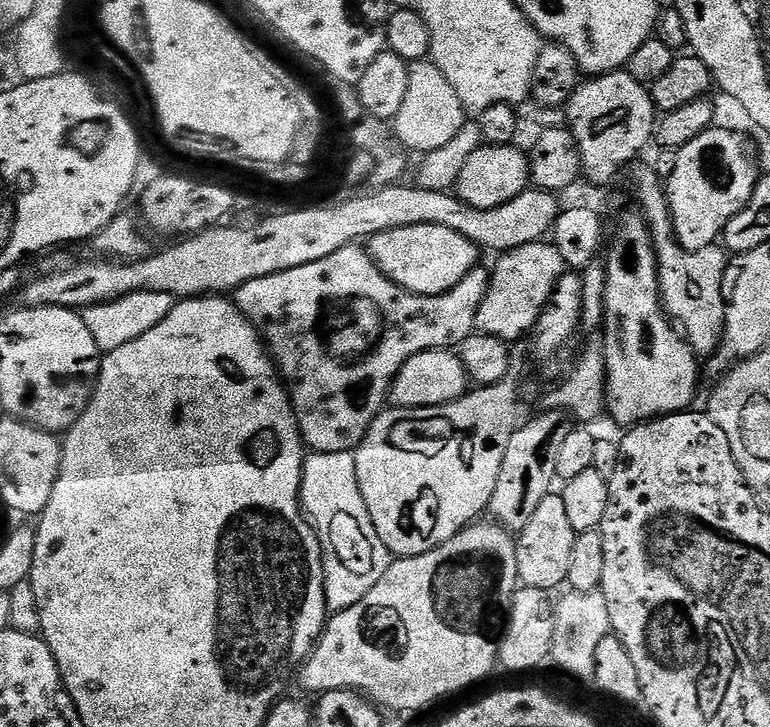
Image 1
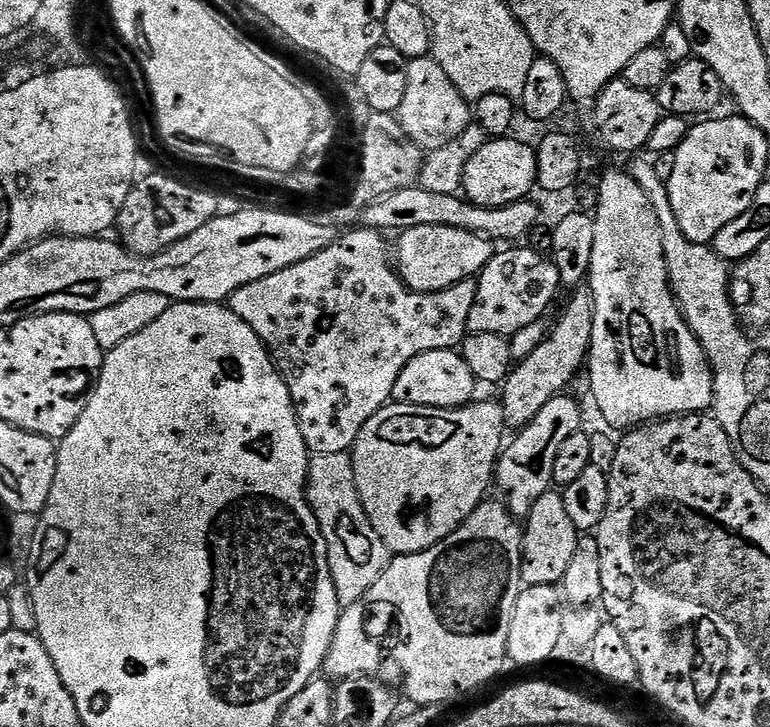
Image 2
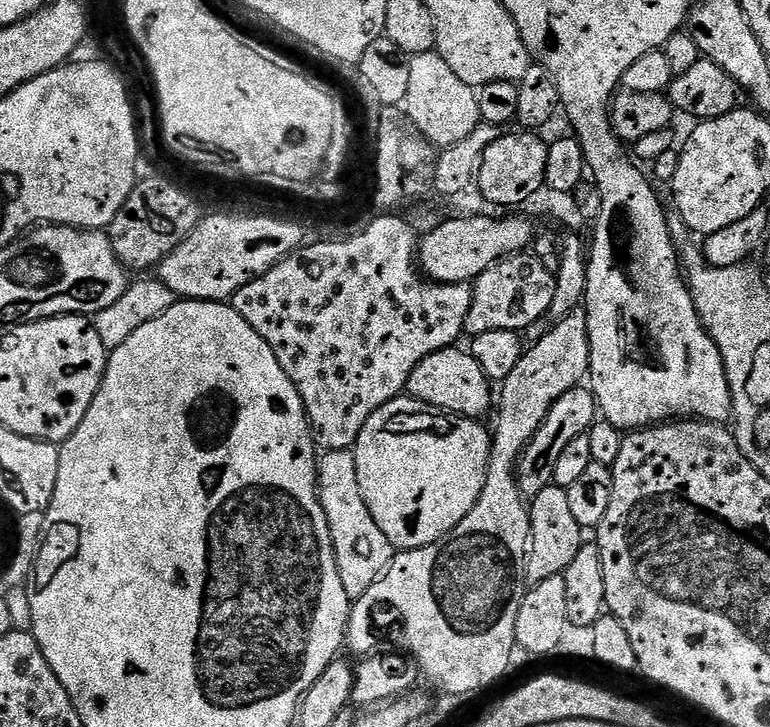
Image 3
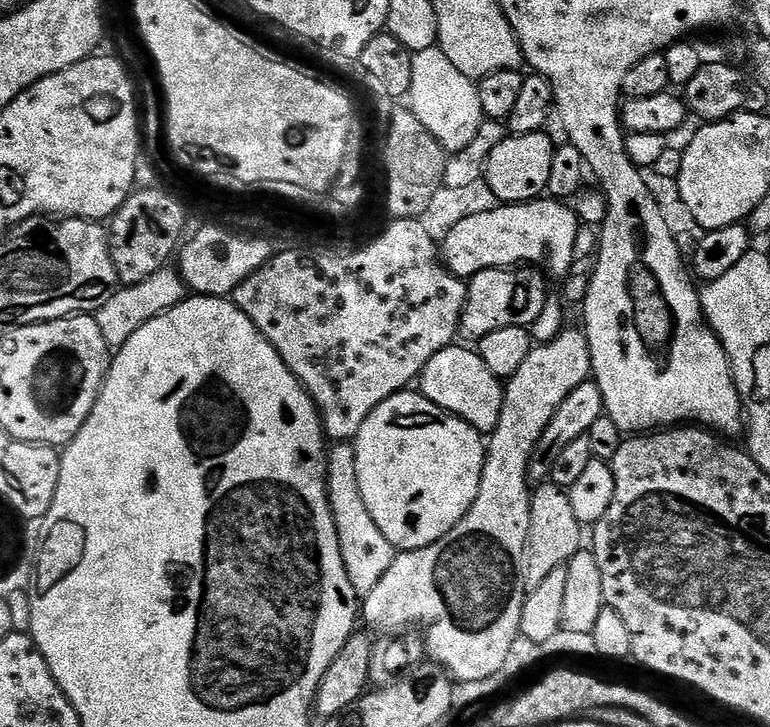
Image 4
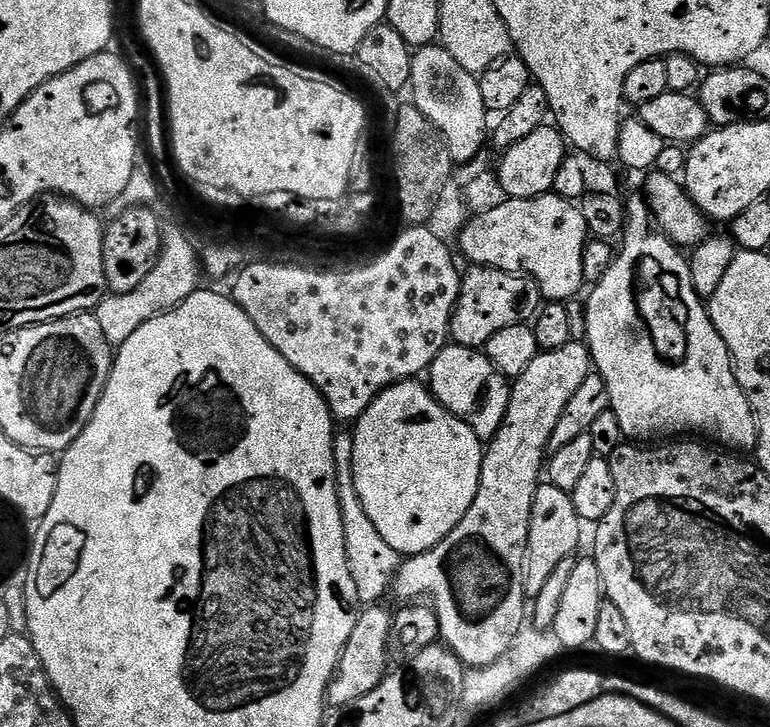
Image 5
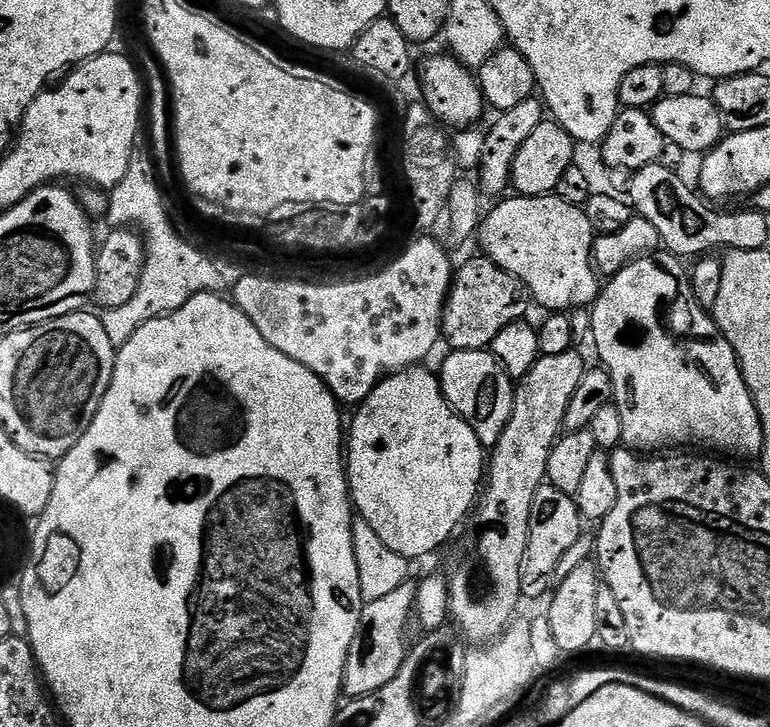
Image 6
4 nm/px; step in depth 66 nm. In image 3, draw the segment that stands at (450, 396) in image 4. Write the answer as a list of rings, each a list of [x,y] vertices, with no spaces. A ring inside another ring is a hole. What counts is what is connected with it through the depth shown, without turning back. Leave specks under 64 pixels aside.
[[[460,346],[443,348],[430,354],[414,370],[408,379],[407,395],[423,404],[432,404],[454,416],[470,416],[484,418],[494,408],[494,388],[488,376],[478,366],[471,351],[460,349]],[[492,387],[492,388],[491,388]]]

